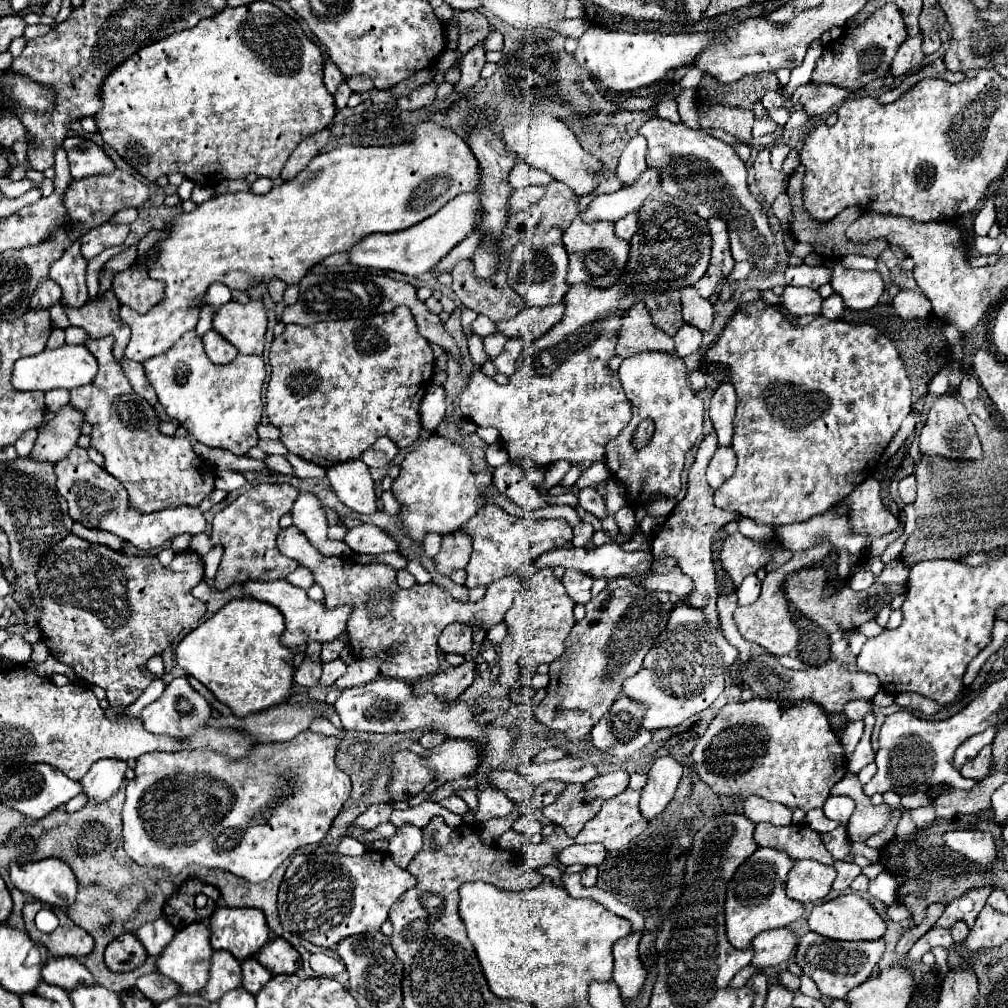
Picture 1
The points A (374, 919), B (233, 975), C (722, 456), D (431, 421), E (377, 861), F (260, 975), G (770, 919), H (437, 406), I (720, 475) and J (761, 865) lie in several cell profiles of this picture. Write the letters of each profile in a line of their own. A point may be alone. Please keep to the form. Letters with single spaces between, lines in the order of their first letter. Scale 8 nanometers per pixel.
A E
B
C I
D H
F
G J

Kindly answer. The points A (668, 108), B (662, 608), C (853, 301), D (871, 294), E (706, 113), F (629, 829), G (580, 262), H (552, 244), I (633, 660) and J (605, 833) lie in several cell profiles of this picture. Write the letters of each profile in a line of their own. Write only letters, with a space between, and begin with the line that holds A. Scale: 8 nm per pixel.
A
B I
C D
E
F J
G
H

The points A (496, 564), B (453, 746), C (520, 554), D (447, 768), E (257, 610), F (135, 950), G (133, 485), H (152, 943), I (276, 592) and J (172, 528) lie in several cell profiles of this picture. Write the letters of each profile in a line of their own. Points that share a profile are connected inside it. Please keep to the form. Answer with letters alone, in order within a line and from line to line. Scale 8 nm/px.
A C
B D
E
F
G
H
I
J

